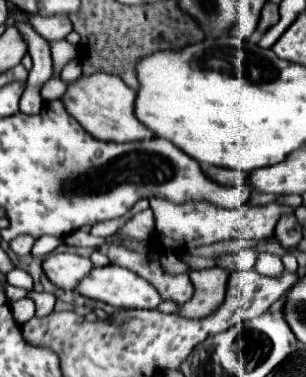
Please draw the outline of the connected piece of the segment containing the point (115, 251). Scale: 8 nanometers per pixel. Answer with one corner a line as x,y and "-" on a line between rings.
108,244
98,246
98,252
106,254
112,264
124,266
124,268
136,272
146,282
150,282
164,300
172,300
172,302
182,304
192,296
194,288
192,288
188,274
170,276
162,270
160,262
150,262
146,258
146,254
142,254
142,252
132,252
122,246
108,246

